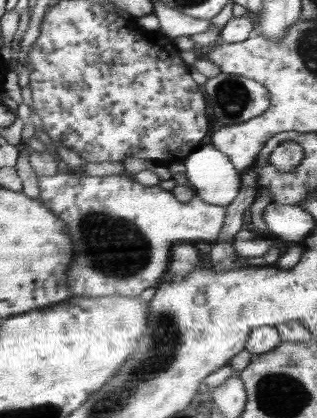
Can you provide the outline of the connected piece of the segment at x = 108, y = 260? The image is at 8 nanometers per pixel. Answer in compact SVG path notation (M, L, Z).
M57 171L52 176L38 176L38 180L40 199L48 208L54 208L62 220L66 220L70 240L74 240L74 248L78 248L78 252L74 252L76 262L70 264L68 270L70 292L76 296L138 297L142 290L156 286L158 278L169 268L168 250L176 240L204 240L216 244L224 228L227 206L207 203L196 194L188 202L182 202L171 191L158 185L148 187L134 182L134 176L130 174L98 177L83 173L82 176L72 176Z

